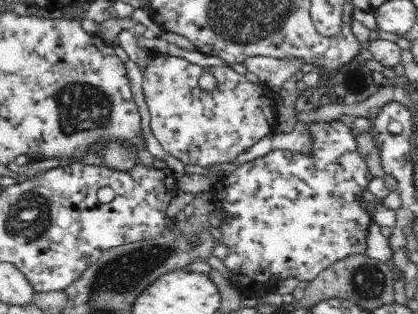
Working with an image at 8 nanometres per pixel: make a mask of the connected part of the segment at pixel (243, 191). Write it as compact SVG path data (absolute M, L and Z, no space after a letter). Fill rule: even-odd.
M339 120L310 123L311 154L303 154L288 149L273 149L264 156L246 162L244 165L239 165L238 168L225 174L225 176L213 185L209 196L212 198L213 203L215 203L216 210L225 212L226 214L226 218L220 226L219 237L220 242L229 247L228 256L222 261L225 268L232 274L232 281L238 282L240 280L245 284L250 283L253 278L256 279L257 284L264 280L276 283L278 280L284 280L285 278L310 281L337 259L342 259L349 254L365 254L372 216L367 211L367 208L363 207L361 198L363 198L363 190L366 190L367 183L373 176L368 170L363 157L357 152L356 140L351 130L351 128L345 126Z

